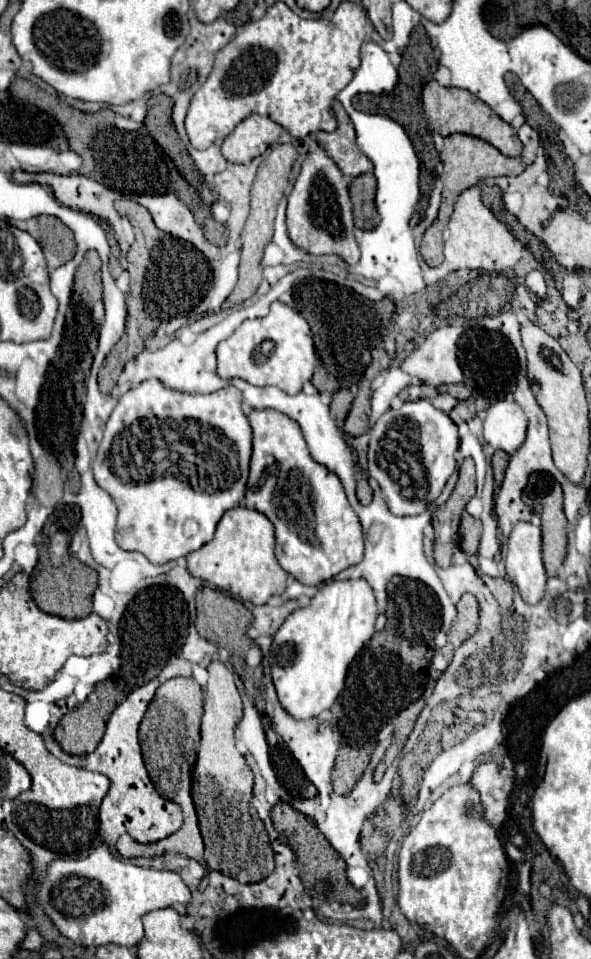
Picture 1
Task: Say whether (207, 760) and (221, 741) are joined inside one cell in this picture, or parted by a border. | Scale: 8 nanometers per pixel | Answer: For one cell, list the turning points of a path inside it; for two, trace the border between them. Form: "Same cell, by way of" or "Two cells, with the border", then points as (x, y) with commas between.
Same cell, by way of (209, 748)

